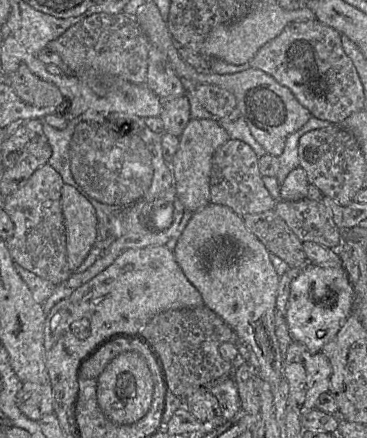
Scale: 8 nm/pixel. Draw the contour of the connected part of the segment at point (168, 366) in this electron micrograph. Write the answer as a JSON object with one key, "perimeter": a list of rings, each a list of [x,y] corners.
{"perimeter":[[[205,305],[161,312],[151,318],[140,332],[160,354],[168,390],[183,401],[198,388],[232,377],[235,363],[225,360],[219,348],[225,342],[236,344],[237,334]]]}

